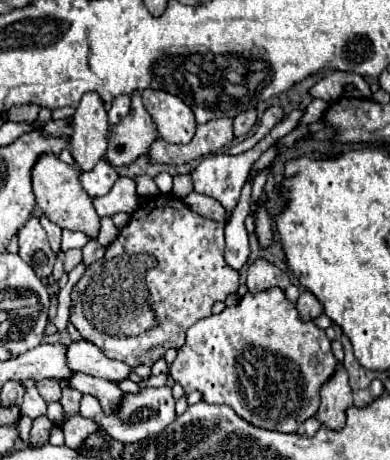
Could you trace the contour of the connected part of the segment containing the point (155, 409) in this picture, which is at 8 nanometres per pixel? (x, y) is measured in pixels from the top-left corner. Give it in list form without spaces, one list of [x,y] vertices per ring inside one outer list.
[[[160,387],[160,389],[142,389],[138,395],[124,395],[122,403],[120,403],[120,409],[118,413],[114,415],[104,415],[102,413],[102,407],[98,403],[96,397],[92,395],[84,395],[82,401],[80,401],[80,415],[84,417],[90,417],[94,419],[96,423],[100,423],[100,429],[116,439],[116,441],[122,441],[122,443],[136,443],[140,439],[146,439],[146,437],[152,437],[152,435],[158,435],[164,427],[168,427],[168,423],[174,423],[176,421],[176,411],[174,411],[174,405],[176,405],[176,399],[172,395],[172,389],[170,387]]]

